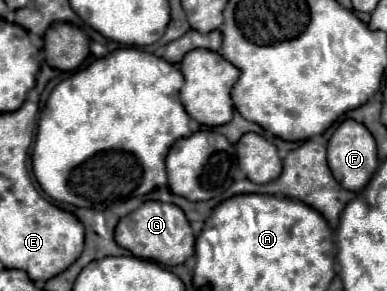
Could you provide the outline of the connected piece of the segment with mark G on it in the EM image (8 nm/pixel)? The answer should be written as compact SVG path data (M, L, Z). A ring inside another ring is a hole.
M146 201L134 213L120 219L116 225L116 243L128 249L134 257L150 259L160 265L180 265L194 253L194 233L184 211L172 203L162 201Z

